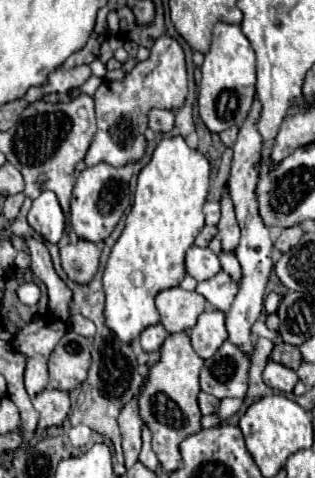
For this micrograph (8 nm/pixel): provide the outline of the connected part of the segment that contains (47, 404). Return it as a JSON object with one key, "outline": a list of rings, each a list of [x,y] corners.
{"outline":[[[56,388],[42,390],[40,394],[36,394],[32,398],[32,404],[40,414],[37,425],[39,431],[56,426],[56,424],[62,424],[62,420],[68,416],[68,410],[70,410],[68,392],[62,392]]]}

